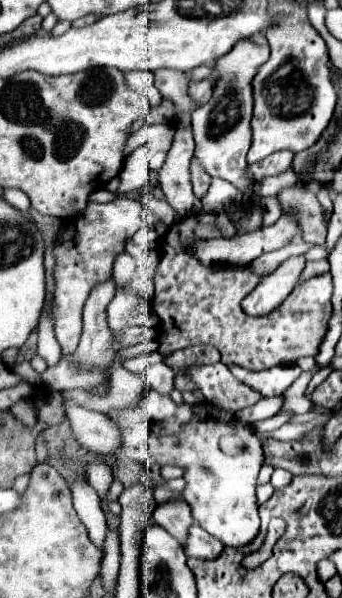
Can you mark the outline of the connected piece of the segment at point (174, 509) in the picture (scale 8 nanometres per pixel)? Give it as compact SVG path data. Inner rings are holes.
M185 499L169 501L165 505L159 505L153 511L153 517L161 521L161 525L181 543L185 545L185 539L189 535L189 527L193 525L193 517L189 513L189 505L185 505Z

